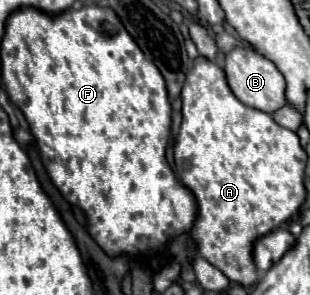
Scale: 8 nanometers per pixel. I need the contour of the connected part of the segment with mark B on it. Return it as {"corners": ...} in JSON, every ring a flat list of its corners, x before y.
{"corners":[[235,47,229,55,225,55,223,69,227,73,227,81,229,81,231,91,245,105,249,105,253,109,259,109,259,111,265,111,265,113,275,113,283,105,287,105,285,77,281,75,281,71,277,69,277,65,273,61,269,61,267,57,263,57,255,49,251,49,251,47,247,47,247,49,245,47]]}

